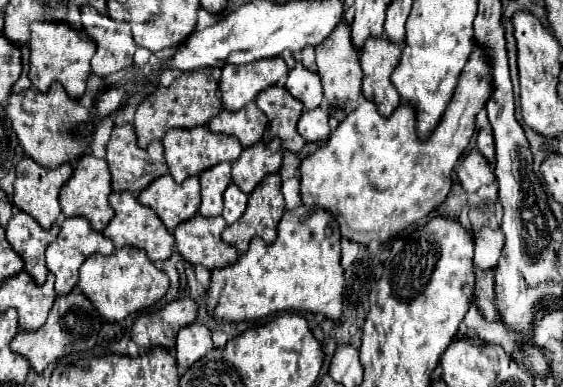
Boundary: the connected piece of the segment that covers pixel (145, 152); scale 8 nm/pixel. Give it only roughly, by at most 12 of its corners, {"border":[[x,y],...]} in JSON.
{"border":[[115,125],[107,163],[115,191],[141,193],[169,173],[161,141],[139,149]]}

